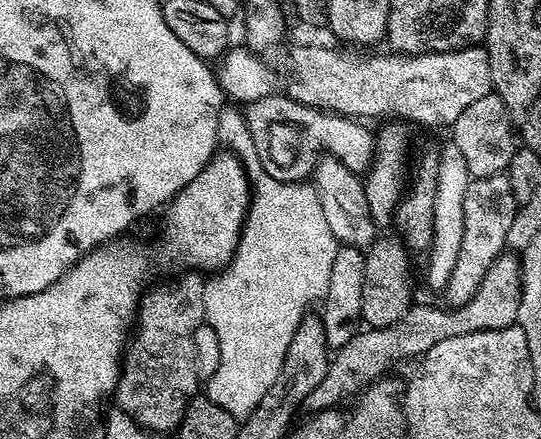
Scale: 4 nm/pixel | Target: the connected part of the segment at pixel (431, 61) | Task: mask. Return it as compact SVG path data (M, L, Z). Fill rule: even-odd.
M321 45L295 48L289 61L293 81L288 94L303 105L352 119L399 115L429 127L450 127L472 103L493 90L486 48L467 46L445 53L386 51L363 59Z

